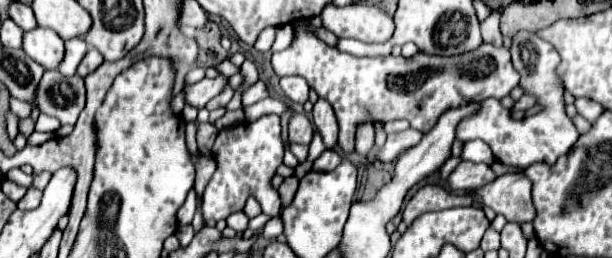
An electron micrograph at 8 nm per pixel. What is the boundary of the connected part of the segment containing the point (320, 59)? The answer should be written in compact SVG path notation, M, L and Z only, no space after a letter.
M296 30L292 46L272 54L272 68L280 78L290 74L304 76L308 86L330 102L338 118L338 146L346 154L354 150L354 132L360 122L408 120L412 128L428 132L442 112L468 102L482 102L490 96L500 100L508 96L520 80L510 56L502 50L500 58L496 48L492 48L490 54L488 44L480 44L474 52L464 52L462 56L418 52L412 58L358 58L324 44L306 30Z

